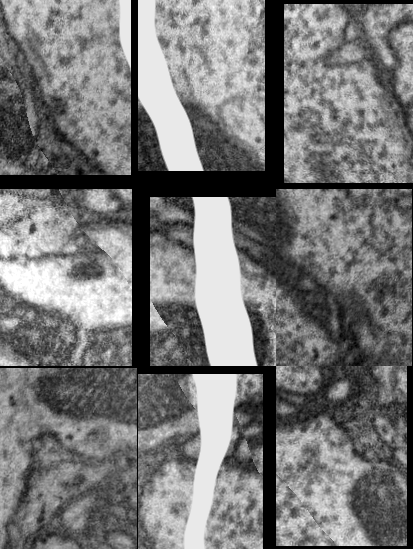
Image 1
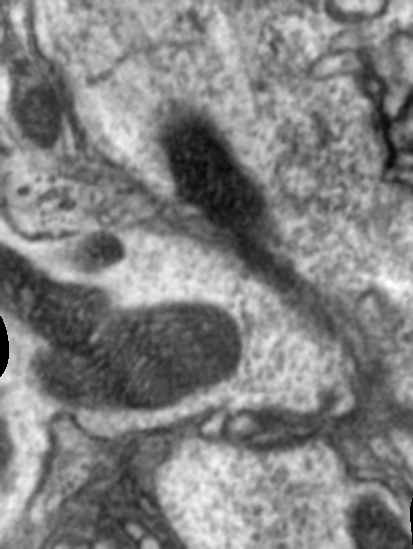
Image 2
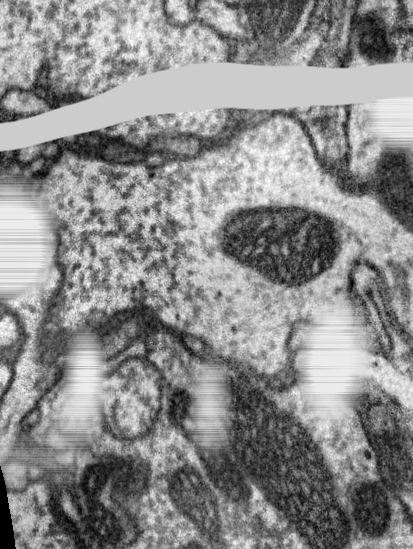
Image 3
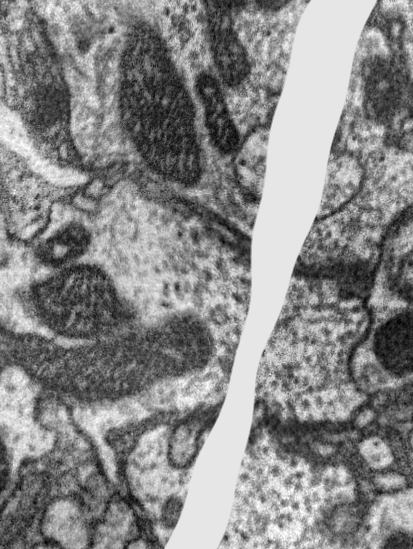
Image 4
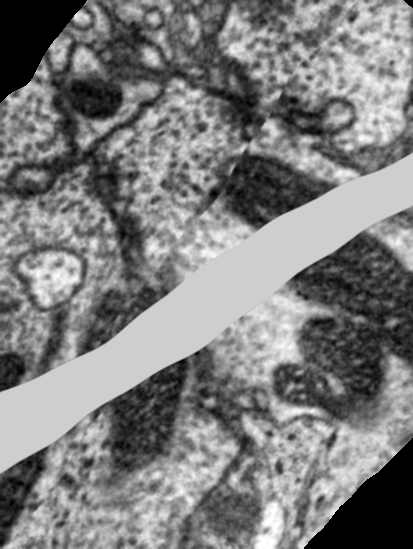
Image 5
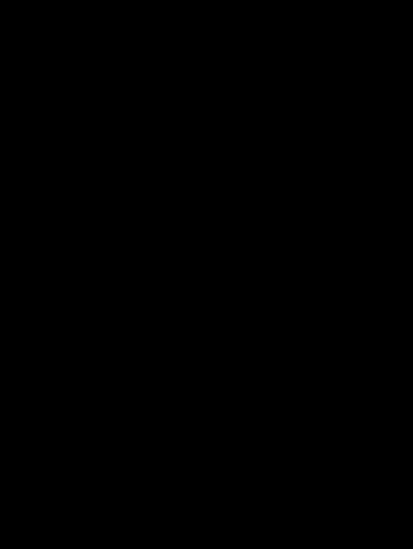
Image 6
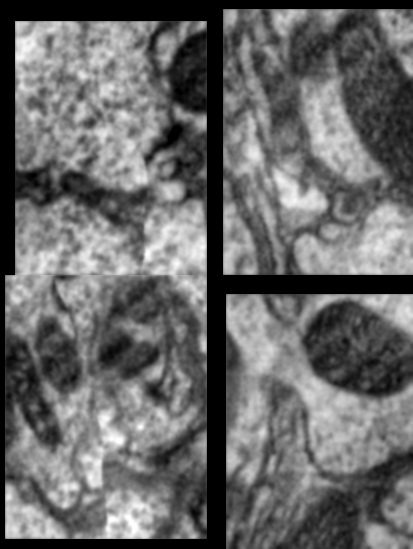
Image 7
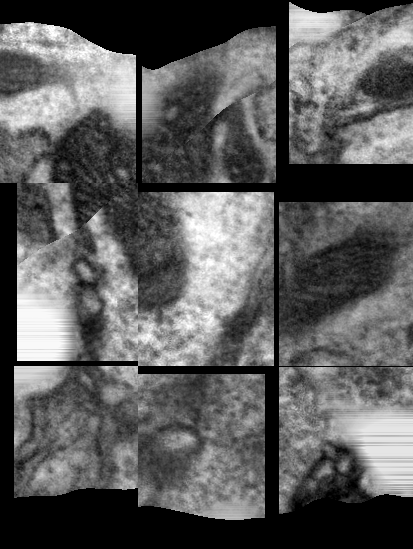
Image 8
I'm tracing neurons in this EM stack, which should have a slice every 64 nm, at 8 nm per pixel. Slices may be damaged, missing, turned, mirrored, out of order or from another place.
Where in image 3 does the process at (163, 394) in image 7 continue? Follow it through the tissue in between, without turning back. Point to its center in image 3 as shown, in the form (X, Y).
(64, 459)

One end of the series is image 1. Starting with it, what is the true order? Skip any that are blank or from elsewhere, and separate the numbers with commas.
1, 2, 8, 5, 4, 3, 7

